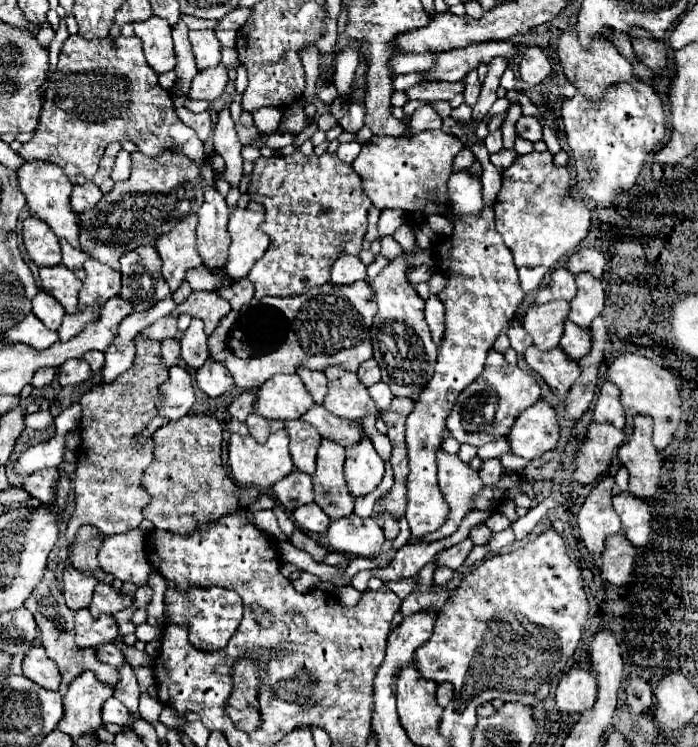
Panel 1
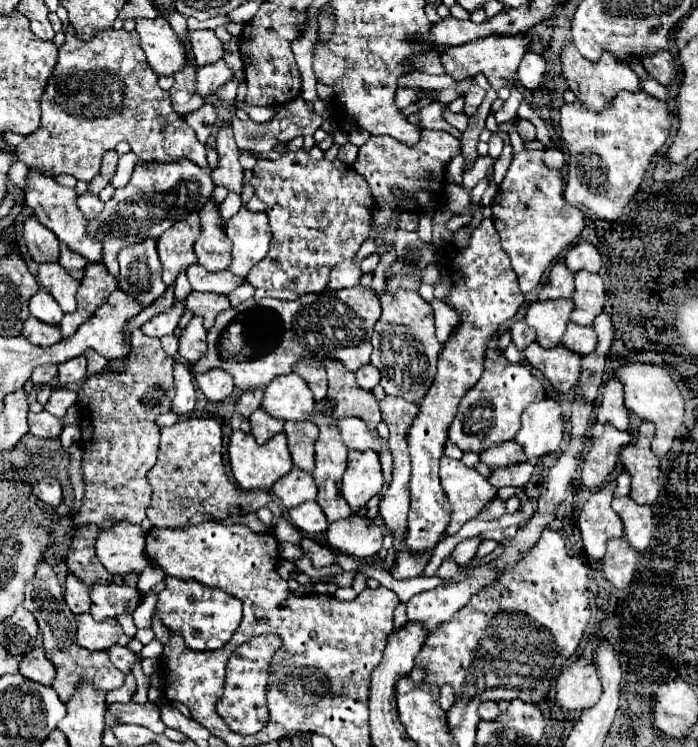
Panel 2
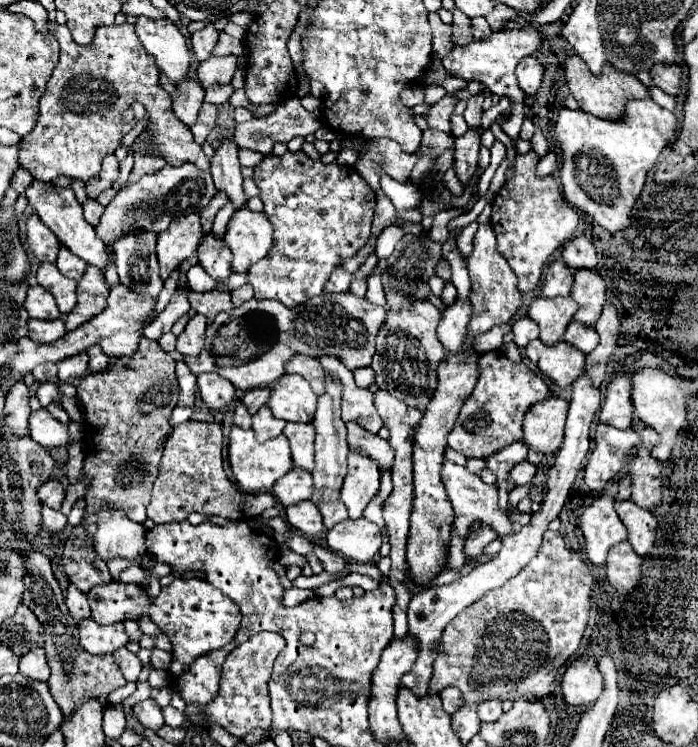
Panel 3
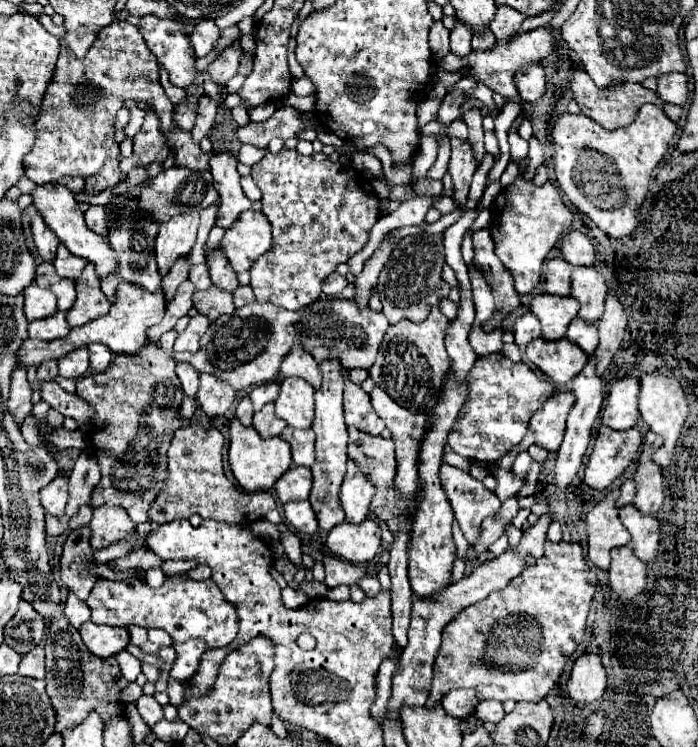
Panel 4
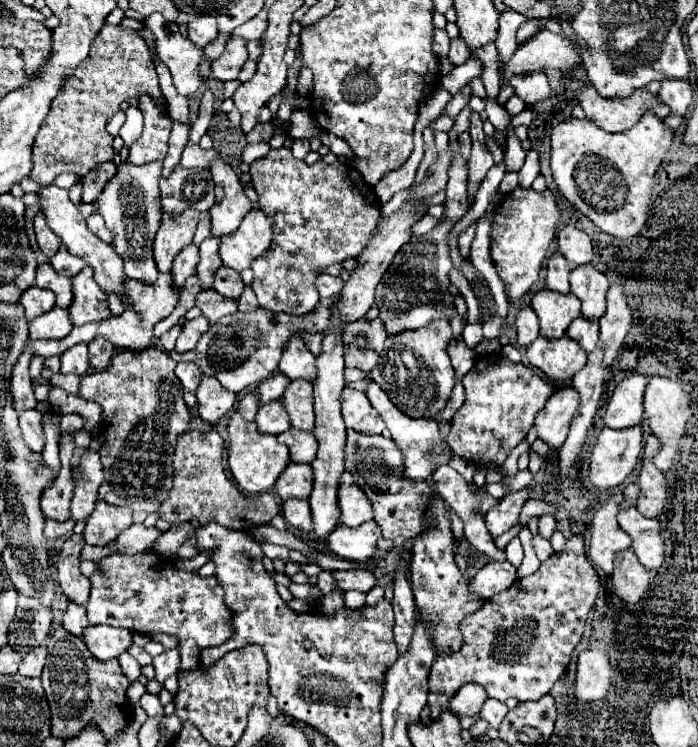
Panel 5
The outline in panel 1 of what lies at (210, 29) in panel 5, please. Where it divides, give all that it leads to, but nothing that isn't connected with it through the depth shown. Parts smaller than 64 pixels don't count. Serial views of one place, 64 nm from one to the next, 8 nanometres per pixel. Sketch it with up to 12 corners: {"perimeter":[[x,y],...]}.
{"perimeter":[[190,30],[198,70],[220,64],[214,30]]}

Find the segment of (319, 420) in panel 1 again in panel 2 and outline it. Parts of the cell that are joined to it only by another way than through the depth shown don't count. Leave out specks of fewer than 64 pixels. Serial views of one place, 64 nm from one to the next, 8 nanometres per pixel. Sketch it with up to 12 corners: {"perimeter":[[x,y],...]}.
{"perimeter":[[342,418],[342,440],[358,452],[386,450],[358,418]]}

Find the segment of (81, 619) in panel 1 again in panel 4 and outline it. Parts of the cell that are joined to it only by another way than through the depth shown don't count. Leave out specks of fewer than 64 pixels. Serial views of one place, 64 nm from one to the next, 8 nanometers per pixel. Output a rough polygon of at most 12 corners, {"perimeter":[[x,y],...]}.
{"perimeter":[[86,622],[86,648],[98,658],[116,656],[130,644],[126,628]]}

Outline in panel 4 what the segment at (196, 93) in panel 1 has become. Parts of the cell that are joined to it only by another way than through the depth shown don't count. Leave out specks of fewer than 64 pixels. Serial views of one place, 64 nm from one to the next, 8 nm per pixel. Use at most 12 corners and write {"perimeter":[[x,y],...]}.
{"perimeter":[[240,44],[230,46],[208,66],[216,84],[236,76],[242,56]]}

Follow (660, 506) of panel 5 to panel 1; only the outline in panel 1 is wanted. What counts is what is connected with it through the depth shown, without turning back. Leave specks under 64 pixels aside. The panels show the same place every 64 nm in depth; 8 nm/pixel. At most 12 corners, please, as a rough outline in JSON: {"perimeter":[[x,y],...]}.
{"perimeter":[[634,418],[618,450],[630,472],[630,494],[654,498],[662,460],[650,418]]}

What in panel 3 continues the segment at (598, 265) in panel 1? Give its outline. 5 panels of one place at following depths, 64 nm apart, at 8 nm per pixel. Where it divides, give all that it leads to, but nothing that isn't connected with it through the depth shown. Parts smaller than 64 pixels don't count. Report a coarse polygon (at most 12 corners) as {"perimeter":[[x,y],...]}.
{"perimeter":[[584,236],[562,246],[570,268],[592,270],[598,262],[592,242]]}

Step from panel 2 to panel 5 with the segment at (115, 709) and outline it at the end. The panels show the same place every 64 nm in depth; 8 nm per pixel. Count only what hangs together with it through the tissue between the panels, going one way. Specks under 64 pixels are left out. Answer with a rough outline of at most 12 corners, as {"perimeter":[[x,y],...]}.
{"perimeter":[[146,692],[140,706],[148,716],[162,714],[156,694]]}

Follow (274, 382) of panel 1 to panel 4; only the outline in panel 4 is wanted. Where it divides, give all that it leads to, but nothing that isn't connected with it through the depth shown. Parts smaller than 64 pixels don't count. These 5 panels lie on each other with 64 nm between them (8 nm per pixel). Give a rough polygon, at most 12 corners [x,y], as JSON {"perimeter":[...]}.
{"perimeter":[[284,378],[276,414],[292,428],[310,428],[314,388]]}

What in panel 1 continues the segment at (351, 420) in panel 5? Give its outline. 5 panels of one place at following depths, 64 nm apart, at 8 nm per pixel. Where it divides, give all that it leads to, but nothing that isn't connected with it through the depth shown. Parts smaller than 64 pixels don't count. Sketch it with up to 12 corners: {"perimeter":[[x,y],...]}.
{"perimeter":[[326,368],[326,410],[340,418],[378,416],[356,372]]}

